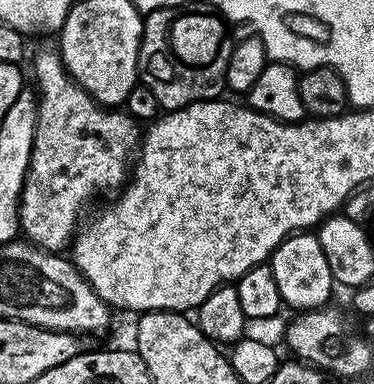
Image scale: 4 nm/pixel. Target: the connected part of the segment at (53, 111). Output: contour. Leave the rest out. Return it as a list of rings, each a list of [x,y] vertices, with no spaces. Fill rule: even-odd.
[[[59,51],[40,52],[34,56],[31,60],[33,59],[32,76],[36,79],[34,88],[38,93],[36,133],[26,182],[20,195],[20,232],[28,235],[25,236],[27,243],[34,244],[46,252],[60,254],[71,245],[78,231],[78,225],[81,223],[80,211],[99,192],[115,193],[123,189],[130,176],[130,161],[140,146],[142,128],[127,111],[113,110],[96,103],[96,99],[85,88],[80,87],[65,70],[64,59],[60,57]]]

